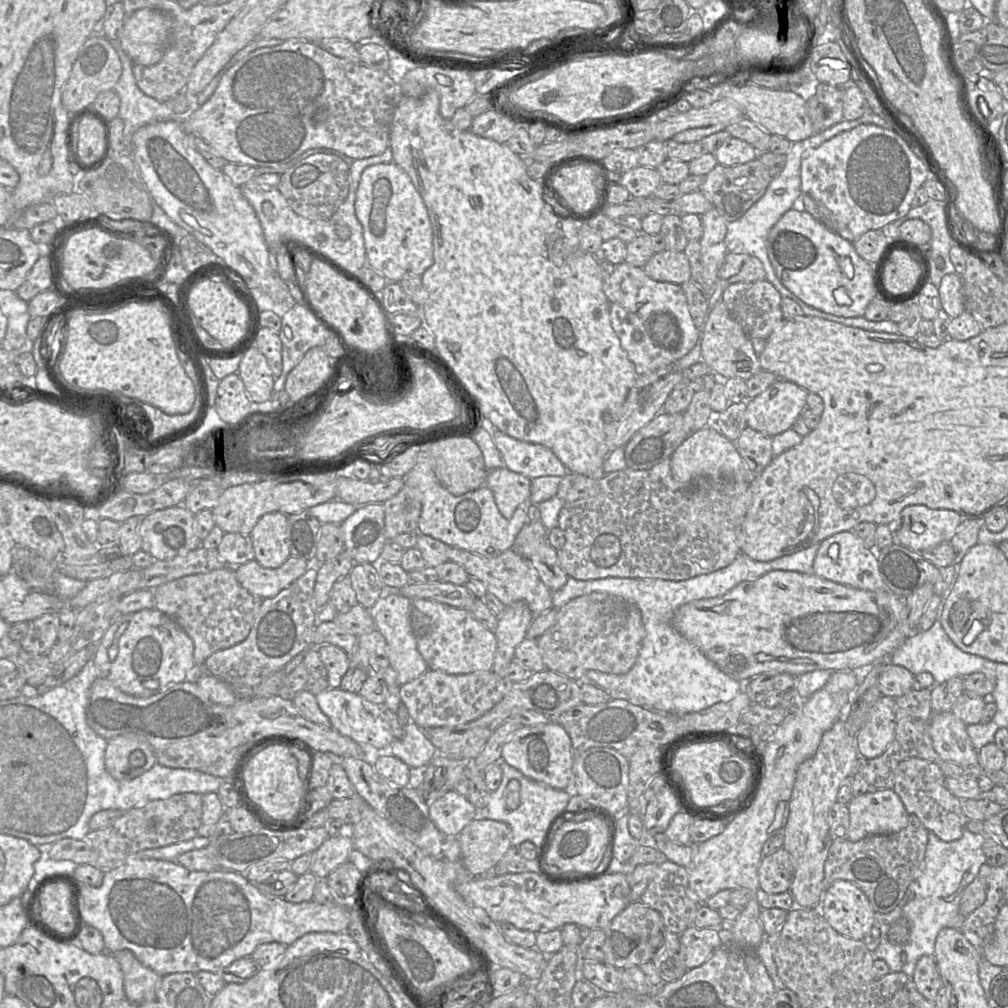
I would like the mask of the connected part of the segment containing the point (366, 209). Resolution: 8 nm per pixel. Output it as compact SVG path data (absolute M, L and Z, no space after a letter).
M394 162L372 165L363 171L355 214L363 228L367 264L388 282L421 277L433 264L433 229L427 207L411 178Z

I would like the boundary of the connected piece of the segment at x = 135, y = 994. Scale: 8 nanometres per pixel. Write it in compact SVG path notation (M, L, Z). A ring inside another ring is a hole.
M122 950L113 954L123 973L124 993L138 1005L154 1000L161 977L136 959L132 952Z

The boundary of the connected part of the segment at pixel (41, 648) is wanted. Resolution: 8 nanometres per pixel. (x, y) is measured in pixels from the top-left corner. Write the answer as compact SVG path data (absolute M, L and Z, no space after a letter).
M45 614L29 623L26 636L19 642L23 651L33 654L47 654L58 641L59 616Z

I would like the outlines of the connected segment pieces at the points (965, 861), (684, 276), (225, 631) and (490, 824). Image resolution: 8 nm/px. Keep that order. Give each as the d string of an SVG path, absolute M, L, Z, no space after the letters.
M967 829L959 840L952 842L944 842L933 832L929 832L924 860L901 902L889 913L875 913L875 925L880 928L881 936L873 955L876 959L885 961L891 972L903 972L912 978L917 961L924 955L934 956L935 942L940 930L960 930L966 918L959 911L960 900L966 887L978 876L980 867L986 863L984 841L983 835L974 834Z
M684 251L654 253L643 270L648 277L660 282L680 285L691 279L691 268Z
M223 567L208 573L184 576L156 587L153 592L154 608L172 618L192 639L195 664L203 664L211 654L244 641L250 632L263 600L259 596L249 593L238 582L234 567Z
M473 819L458 839L461 861L472 877L490 874L512 846L510 827L489 819Z

